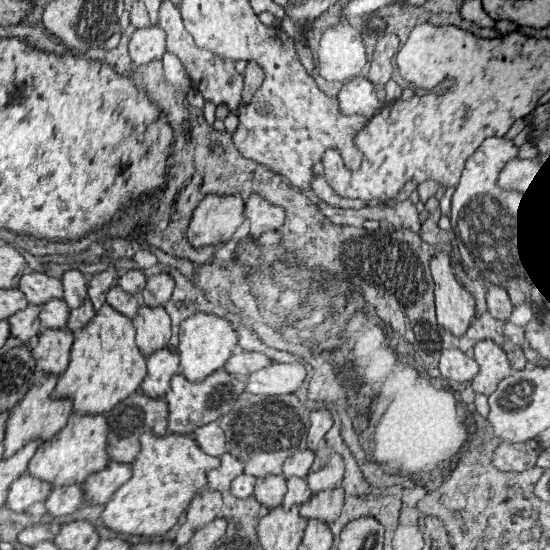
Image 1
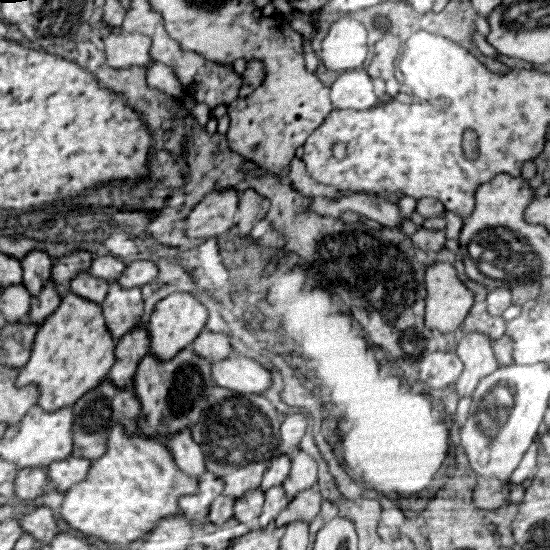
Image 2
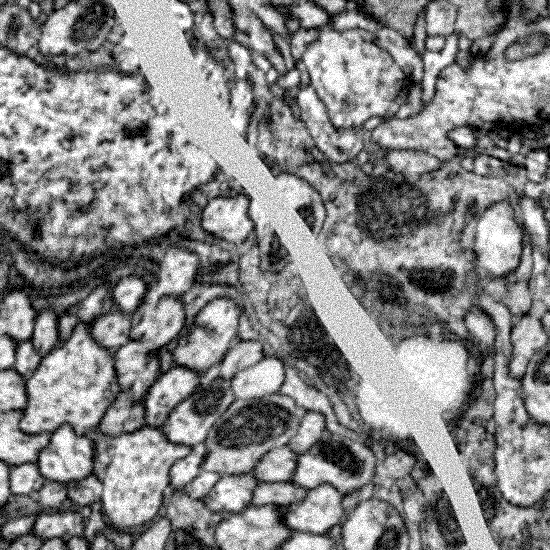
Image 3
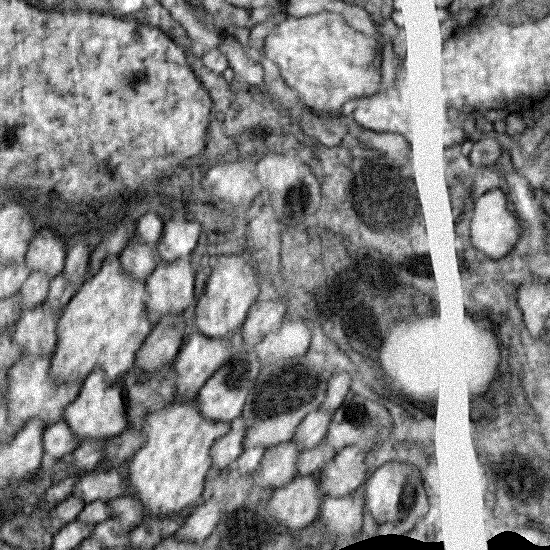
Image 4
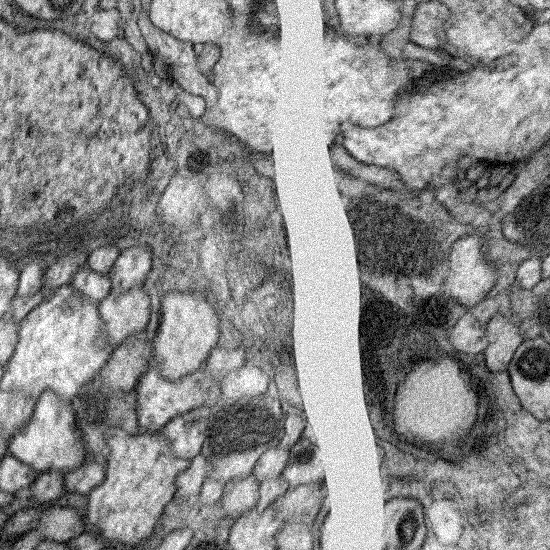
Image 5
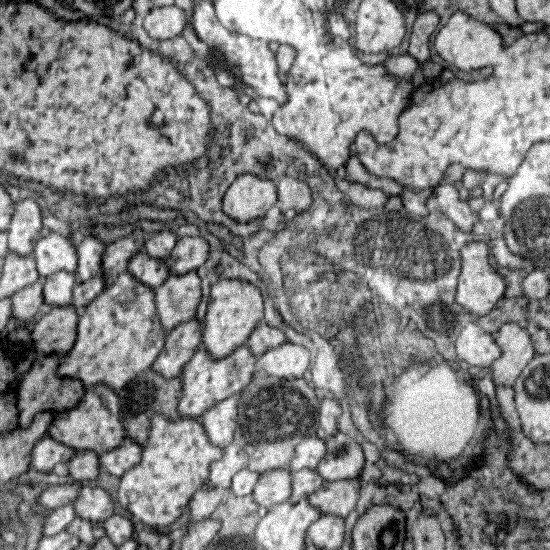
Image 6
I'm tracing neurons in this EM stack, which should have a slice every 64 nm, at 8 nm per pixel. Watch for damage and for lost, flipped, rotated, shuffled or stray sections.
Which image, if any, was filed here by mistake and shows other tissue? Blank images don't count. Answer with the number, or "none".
none

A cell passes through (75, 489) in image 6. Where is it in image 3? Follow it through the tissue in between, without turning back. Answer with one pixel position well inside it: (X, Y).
(16, 528)

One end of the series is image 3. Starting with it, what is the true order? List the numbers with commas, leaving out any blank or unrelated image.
3, 4, 5, 6, 1, 2

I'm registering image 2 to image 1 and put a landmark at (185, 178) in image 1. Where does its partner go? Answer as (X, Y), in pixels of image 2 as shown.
(178, 185)

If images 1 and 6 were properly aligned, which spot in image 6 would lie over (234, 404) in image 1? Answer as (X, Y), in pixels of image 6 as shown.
(251, 380)

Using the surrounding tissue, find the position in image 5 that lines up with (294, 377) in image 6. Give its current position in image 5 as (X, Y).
(259, 391)

